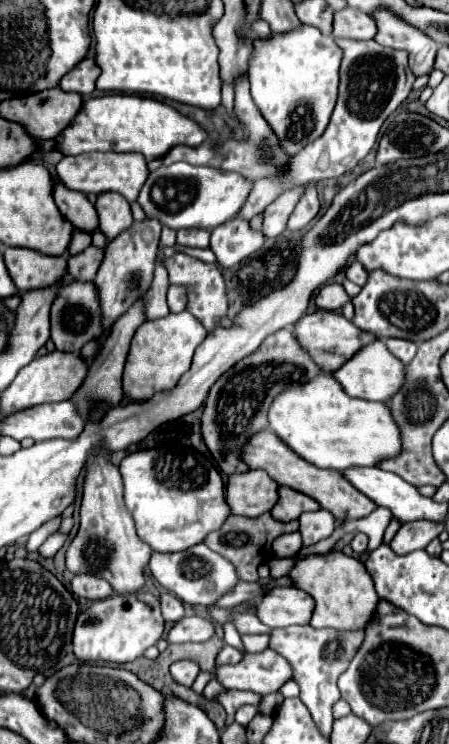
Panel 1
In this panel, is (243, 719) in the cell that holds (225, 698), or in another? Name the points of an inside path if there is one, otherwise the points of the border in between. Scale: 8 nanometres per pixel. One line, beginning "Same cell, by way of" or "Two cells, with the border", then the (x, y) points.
Two cells, with the border (235, 722), (235, 712), (237, 711), (237, 708), (240, 708), (244, 705), (251, 705), (255, 706), (255, 708), (258, 709)

